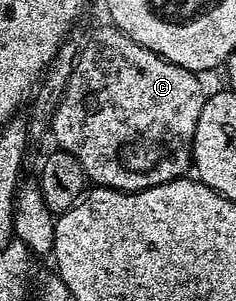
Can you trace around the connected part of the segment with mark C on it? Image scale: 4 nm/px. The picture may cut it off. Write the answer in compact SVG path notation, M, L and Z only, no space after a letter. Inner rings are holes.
M108 25L108 27L101 28L100 31L92 37L91 44L89 44L88 47L86 44L86 46L80 50L75 61L75 68L73 69L73 73L65 85L65 93L61 97L61 103L57 105L57 113L51 122L50 134L53 136L53 139L55 135L56 141L59 142L56 144L58 144L62 150L73 153L73 157L77 157L77 161L81 161L81 169L85 169L88 180L90 180L92 184L98 185L100 187L112 187L114 191L143 191L146 187L156 187L162 183L169 182L170 179L177 179L186 176L188 174L189 168L193 163L193 155L192 152L188 150L188 148L192 146L193 140L195 138L197 121L201 117L201 109L203 108L203 104L205 102L205 90L203 91L202 85L199 84L199 79L200 76L196 74L196 72L185 69L176 63L171 63L167 59L161 58L160 55L153 53L145 45L141 45L137 41L133 41L131 38L129 38L129 36L126 35L126 33L120 31L118 27L114 25ZM142 135L148 135L148 137L151 139L164 139L164 141L167 142L169 146L175 148L173 148L172 151L169 152L168 155L165 156L159 164L156 162L154 165L149 166L147 170L131 170L130 167L128 167L127 164L123 162L121 158L121 152L128 145L139 141L135 139L141 138Z

